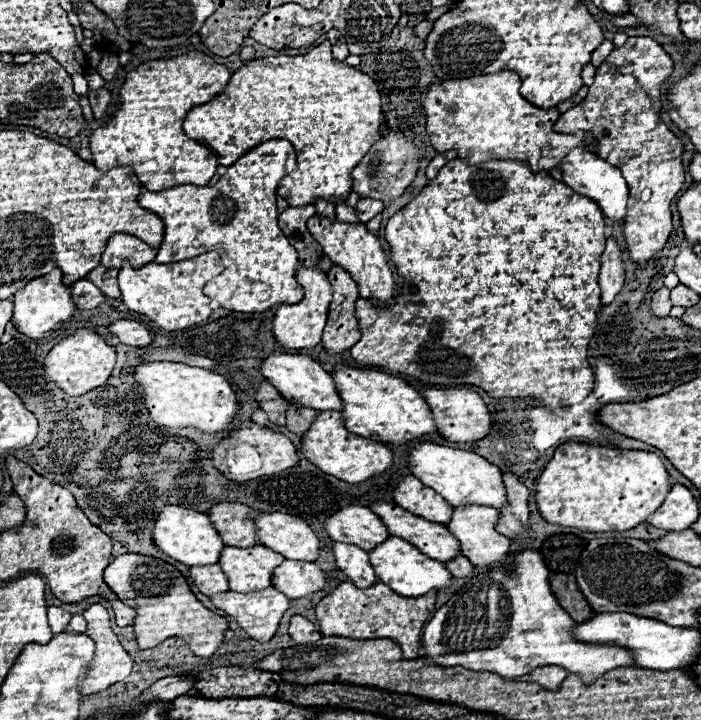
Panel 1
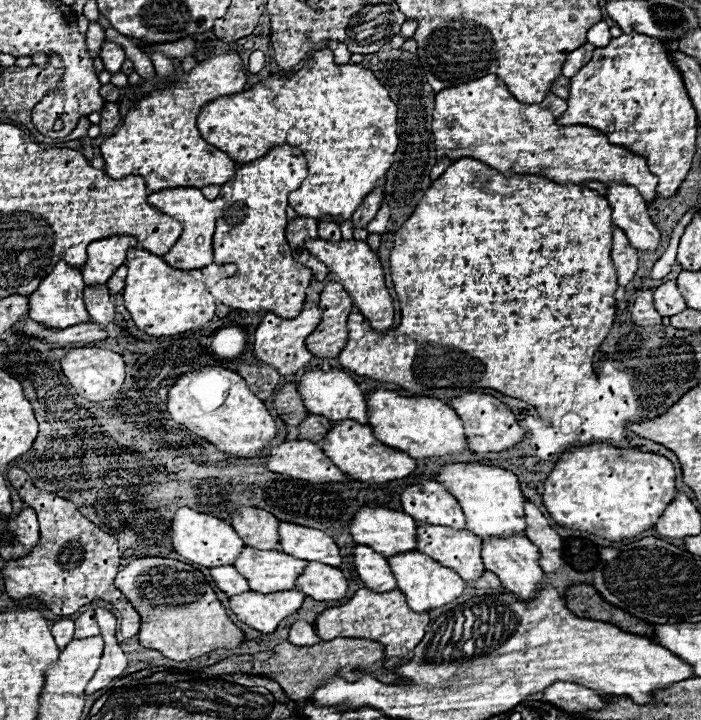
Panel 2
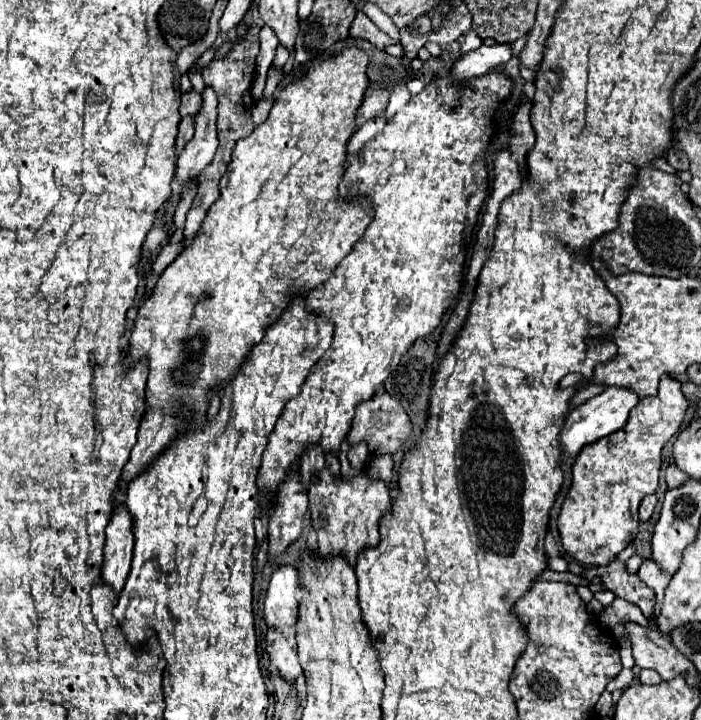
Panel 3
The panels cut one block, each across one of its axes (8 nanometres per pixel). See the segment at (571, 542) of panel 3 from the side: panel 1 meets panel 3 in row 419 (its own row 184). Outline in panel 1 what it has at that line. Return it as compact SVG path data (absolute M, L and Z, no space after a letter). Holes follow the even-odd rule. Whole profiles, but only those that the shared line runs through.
M632 36L624 46L614 48L598 66L588 96L578 106L564 112L554 124L554 130L562 134L578 130L592 132L598 156L620 168L626 178L630 196L624 236L630 260L638 264L648 262L666 244L672 232L672 200L684 184L684 144L664 122L660 122L648 94L650 88L660 90L672 72L674 62L664 52L662 44L648 36Z

